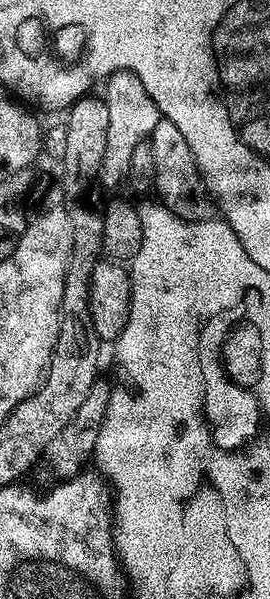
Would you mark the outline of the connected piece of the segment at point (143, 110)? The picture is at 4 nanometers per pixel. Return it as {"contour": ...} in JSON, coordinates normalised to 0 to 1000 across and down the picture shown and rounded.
{"contour":[[[437,117],[407,125],[381,144],[378,162],[407,187],[407,209],[393,219],[393,260],[378,260],[363,304],[367,309],[430,311],[470,299],[481,260],[496,260],[496,247],[559,232],[570,207],[593,204],[600,192],[570,167],[556,167],[556,154],[526,147],[526,137],[463,117]]]}

